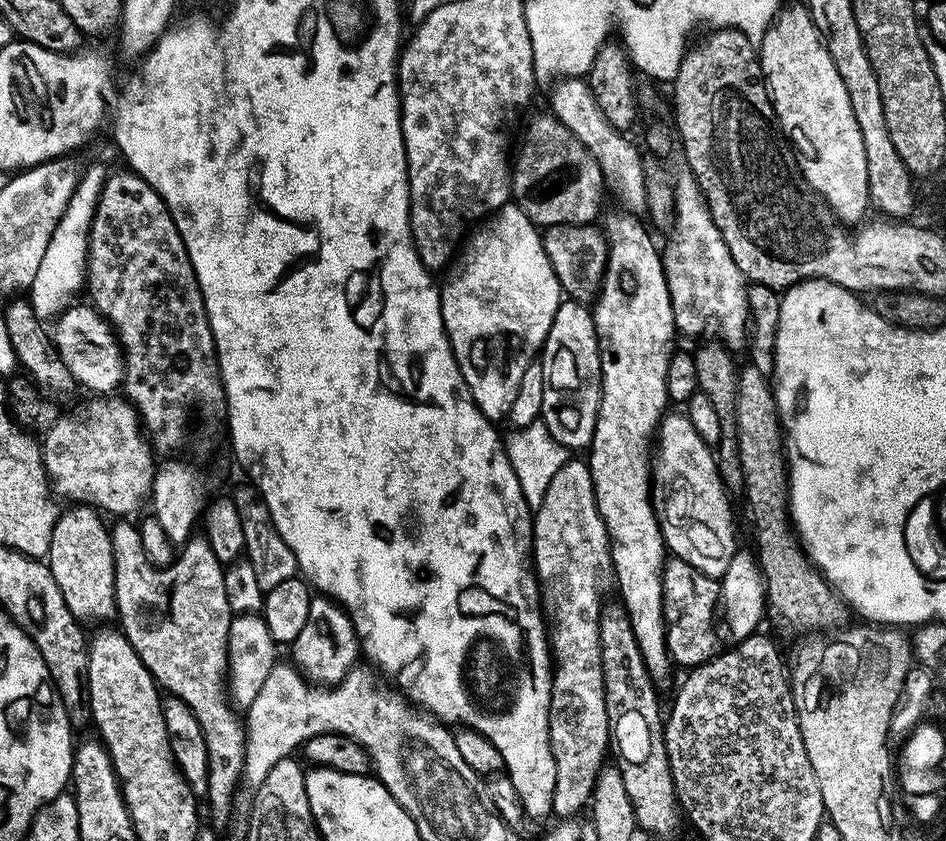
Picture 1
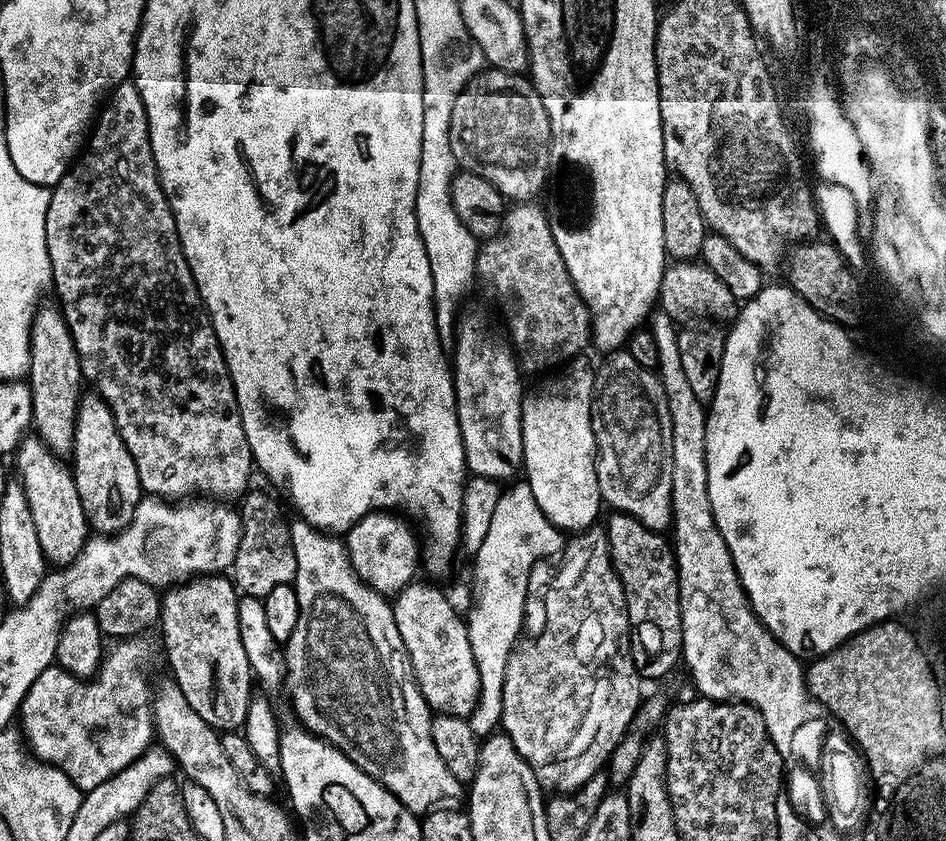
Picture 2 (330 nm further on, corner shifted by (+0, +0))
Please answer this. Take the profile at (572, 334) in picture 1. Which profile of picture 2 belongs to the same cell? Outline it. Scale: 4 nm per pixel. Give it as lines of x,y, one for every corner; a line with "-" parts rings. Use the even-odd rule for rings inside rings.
576,358
563,369
561,376
548,380
536,393
525,399
520,405
522,422
522,442
524,443
524,463
526,483
534,490
534,498
546,518
561,530
583,530
597,523
596,515
602,509
600,487
596,477
596,439
592,429
592,385
593,369
583,364
583,359

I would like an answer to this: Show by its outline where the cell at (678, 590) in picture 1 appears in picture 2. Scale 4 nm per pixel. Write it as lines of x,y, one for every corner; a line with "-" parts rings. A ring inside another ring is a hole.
613,511
606,523
608,549
612,555
612,565
620,585
624,588
624,604
628,608
628,627
632,637
632,661
645,681
664,676
682,660
684,639
682,638
682,610
680,609
680,583
676,573
676,553
673,545
664,541
659,532
652,532
641,520
627,516
625,512

